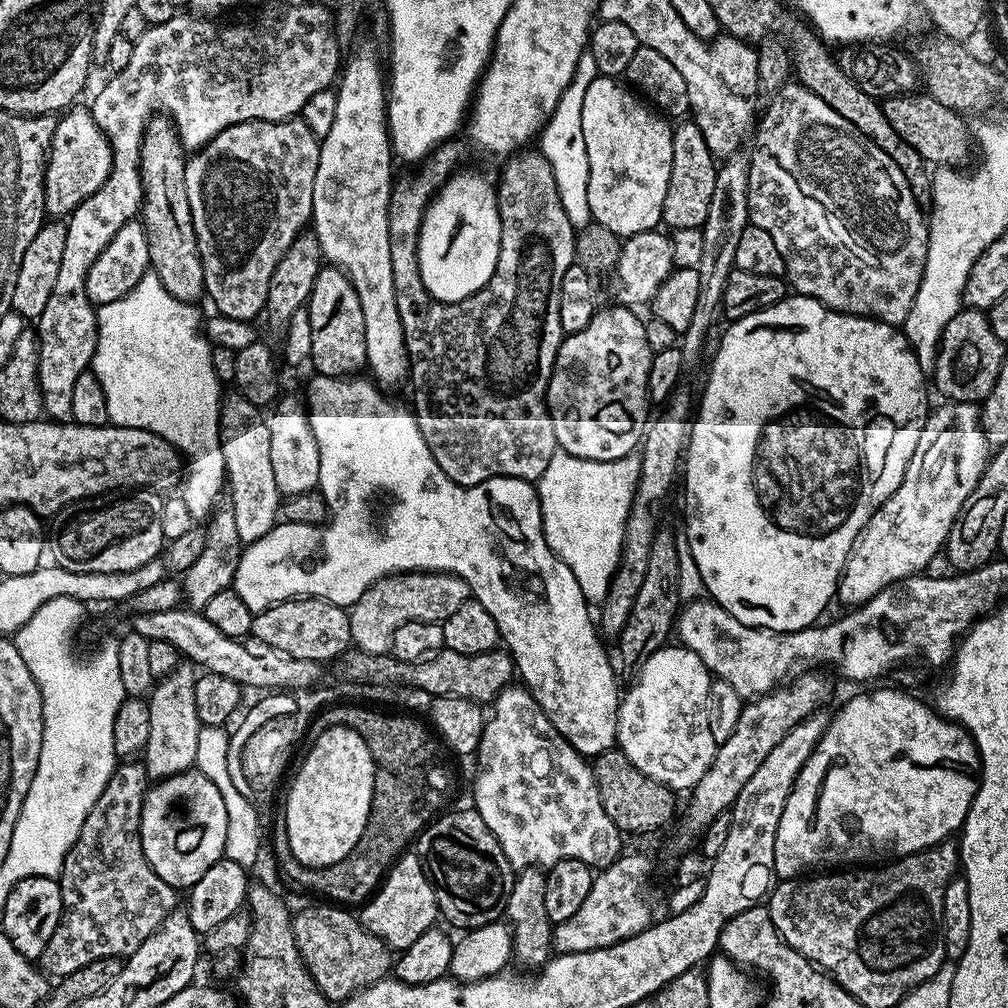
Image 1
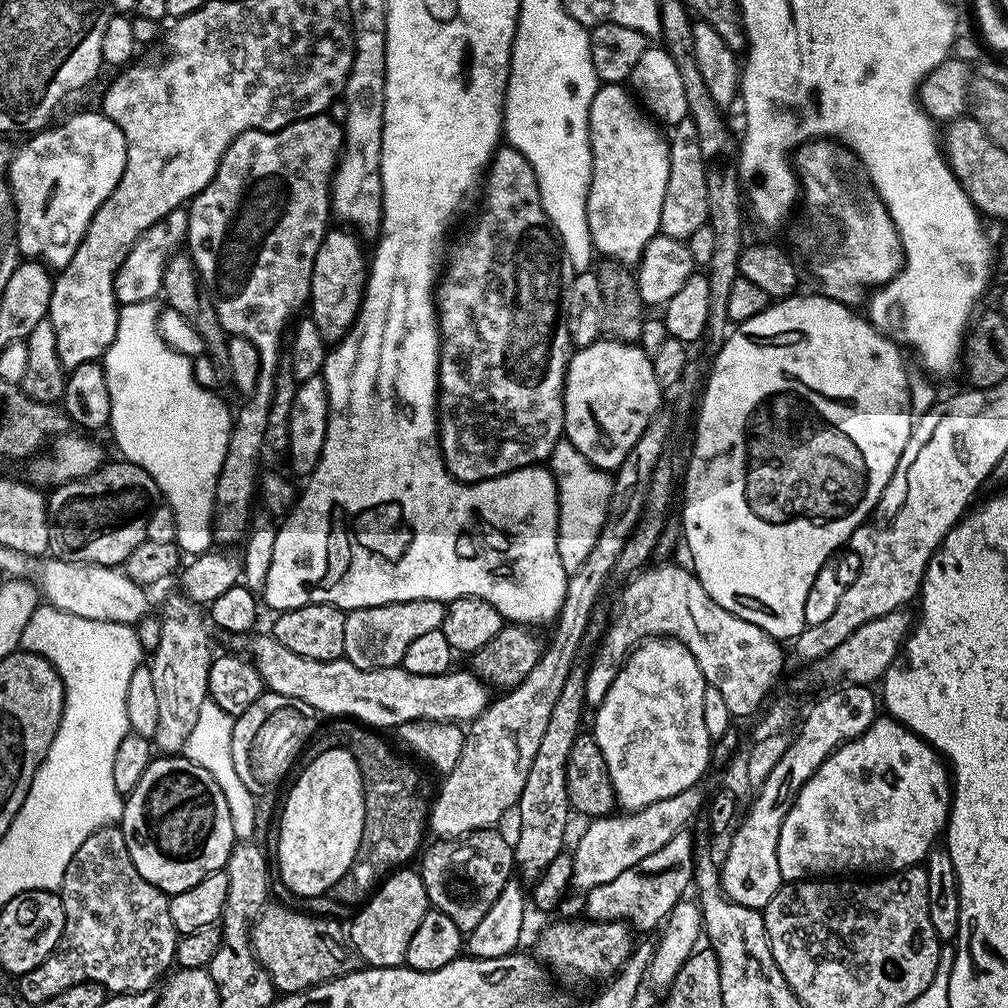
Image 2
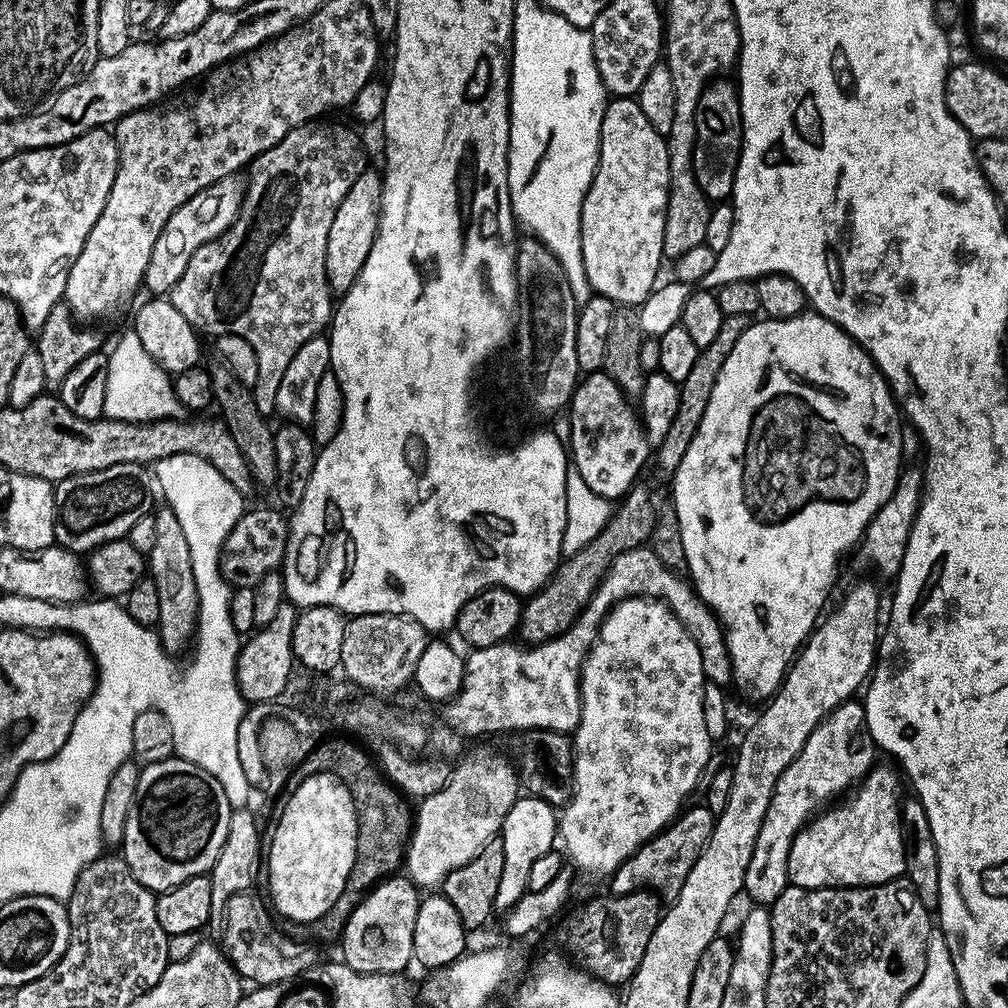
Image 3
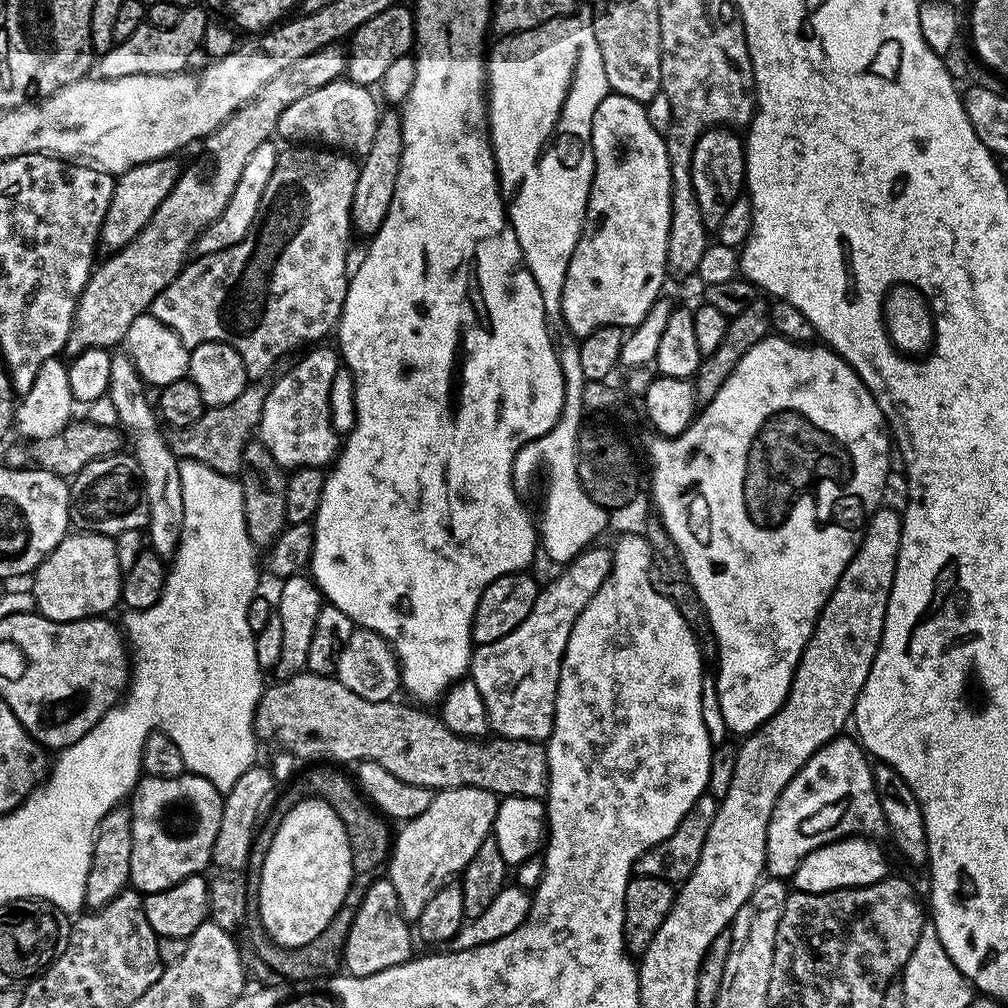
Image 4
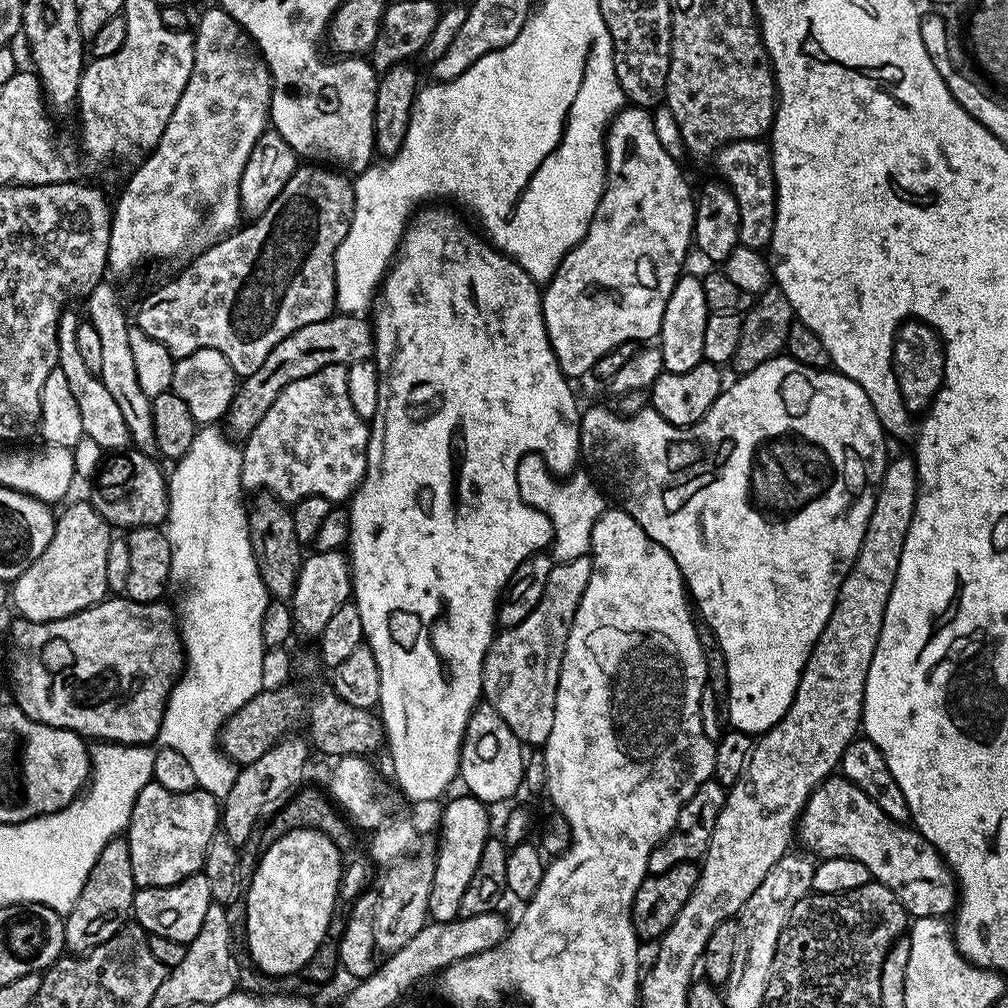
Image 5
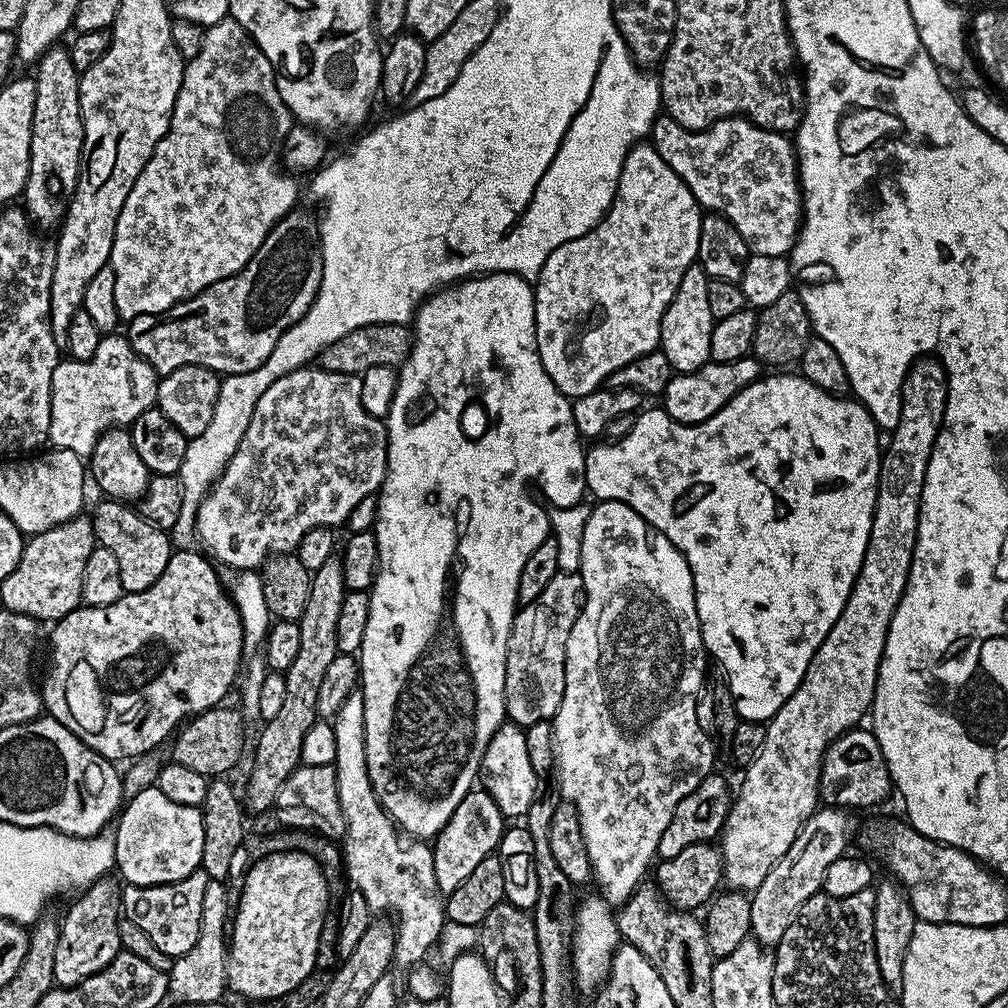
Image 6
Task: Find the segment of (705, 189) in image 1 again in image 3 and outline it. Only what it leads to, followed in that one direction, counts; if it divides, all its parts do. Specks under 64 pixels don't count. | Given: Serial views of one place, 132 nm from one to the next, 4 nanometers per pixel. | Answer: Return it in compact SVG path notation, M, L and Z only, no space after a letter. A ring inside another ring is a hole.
M677 87L674 102L674 122L670 126L668 142L668 205L666 206L666 226L662 246L665 257L674 262L682 254L694 250L694 246L704 243L706 238L706 222L710 222L712 208L710 202L698 190L698 182L692 173L692 148L696 145L696 97L697 89Z

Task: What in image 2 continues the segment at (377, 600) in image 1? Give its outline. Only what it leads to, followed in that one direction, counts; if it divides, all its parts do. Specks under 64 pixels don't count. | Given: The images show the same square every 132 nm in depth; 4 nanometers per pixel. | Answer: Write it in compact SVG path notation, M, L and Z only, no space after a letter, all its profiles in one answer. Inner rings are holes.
M411 600L373 608L354 608L346 615L346 646L343 659L362 670L398 668L406 658L406 650L414 638L439 628L444 621L445 601Z

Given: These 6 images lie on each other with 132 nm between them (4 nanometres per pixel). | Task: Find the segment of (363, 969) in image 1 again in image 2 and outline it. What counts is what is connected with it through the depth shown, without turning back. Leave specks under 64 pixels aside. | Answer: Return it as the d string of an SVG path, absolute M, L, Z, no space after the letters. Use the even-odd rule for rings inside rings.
M275 902L269 903L252 922L250 933L252 952L258 962L270 974L277 993L304 992L307 988L318 986L327 980L344 976L357 967L358 957L349 941L346 932L340 929L336 920L327 920L324 916L307 916L304 912L295 912L292 908L283 908Z

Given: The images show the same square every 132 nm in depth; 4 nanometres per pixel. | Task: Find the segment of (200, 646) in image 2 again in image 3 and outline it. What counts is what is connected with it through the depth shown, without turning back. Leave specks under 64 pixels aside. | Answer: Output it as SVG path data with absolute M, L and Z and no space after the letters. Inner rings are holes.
M160 506L155 509L154 515L158 531L154 550L146 553L146 568L154 586L158 586L160 640L167 652L177 654L184 647L187 649L196 635L196 619L200 613L198 586L194 582L194 566L190 563L190 545L186 543L186 533L178 522L178 514L174 514L170 507Z

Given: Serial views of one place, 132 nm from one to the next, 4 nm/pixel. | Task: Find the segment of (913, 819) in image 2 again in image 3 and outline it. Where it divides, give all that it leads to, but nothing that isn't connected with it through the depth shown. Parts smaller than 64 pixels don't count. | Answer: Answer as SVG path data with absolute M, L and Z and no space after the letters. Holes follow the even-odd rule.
M877 763L855 785L851 795L833 803L801 828L790 846L788 859L788 878L795 887L867 886L899 880L905 875L900 825L902 776L888 764Z

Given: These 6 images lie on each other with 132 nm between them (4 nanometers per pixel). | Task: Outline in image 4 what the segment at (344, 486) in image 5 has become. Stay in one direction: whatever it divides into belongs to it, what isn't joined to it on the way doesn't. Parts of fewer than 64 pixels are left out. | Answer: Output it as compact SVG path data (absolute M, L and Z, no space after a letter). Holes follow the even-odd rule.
M324 346L309 347L303 353L305 356L285 376L277 378L276 385L271 385L268 388L266 402L262 406L258 438L264 443L266 450L270 450L270 454L274 454L274 462L281 464L285 470L298 468L323 469L335 461L342 447L341 437L334 430L330 420L330 382L334 382L334 374L342 367L342 361L335 347L320 347Z

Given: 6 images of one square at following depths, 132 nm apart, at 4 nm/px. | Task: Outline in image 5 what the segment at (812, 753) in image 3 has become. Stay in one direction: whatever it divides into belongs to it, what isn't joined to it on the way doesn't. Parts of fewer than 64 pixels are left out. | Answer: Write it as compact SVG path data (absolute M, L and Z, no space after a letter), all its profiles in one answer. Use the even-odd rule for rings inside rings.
M833 774L822 781L810 794L806 806L800 811L798 840L801 840L809 853L817 852L824 860L857 860L866 866L869 877L875 883L894 890L894 898L902 902L909 917L947 917L958 903L958 885L952 869L940 856L935 846L915 827L890 818L870 799L853 780L842 774Z

